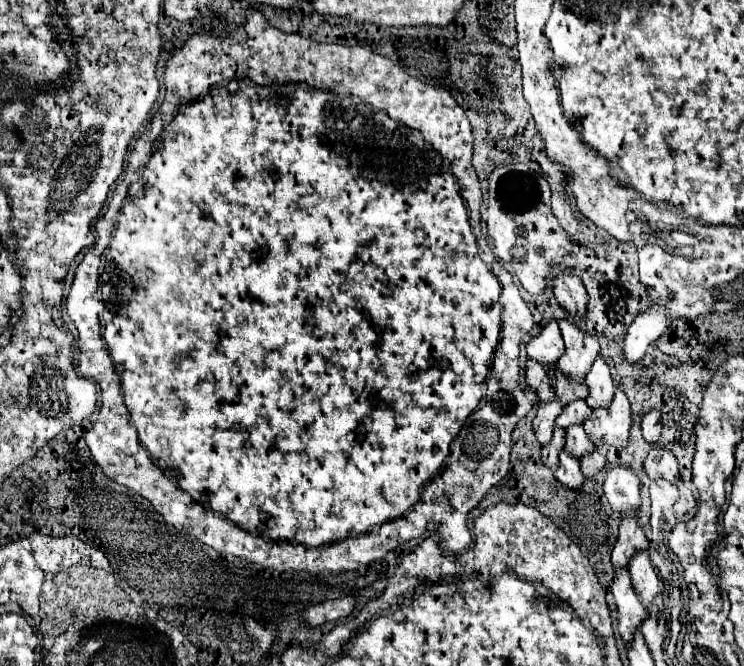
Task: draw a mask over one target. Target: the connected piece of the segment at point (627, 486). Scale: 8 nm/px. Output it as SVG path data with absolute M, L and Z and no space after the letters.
M608 466L606 480L604 480L604 496L606 496L608 504L612 506L612 510L620 512L622 516L636 512L640 508L640 480L638 480L638 476L630 468L624 470L622 466L616 466L616 468Z

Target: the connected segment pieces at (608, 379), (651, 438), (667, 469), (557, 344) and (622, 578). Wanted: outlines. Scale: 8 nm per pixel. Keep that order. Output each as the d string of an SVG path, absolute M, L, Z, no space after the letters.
M598 358L588 376L586 376L586 386L588 386L588 400L586 404L596 410L596 408L608 408L608 404L612 402L614 398L614 382L612 382L612 376L610 376L610 370L608 370L608 364Z
M652 410L642 418L642 436L648 444L654 444L660 438L660 430L662 430L662 420L660 420L660 412Z
M652 448L648 452L648 458L644 462L644 470L652 480L654 478L664 478L672 484L676 484L680 480L676 458L670 450L664 450L664 448Z
M552 320L540 332L540 336L536 336L528 342L526 350L528 350L528 358L542 364L544 370L556 370L558 358L564 354L564 342L562 342L562 336L558 330L558 322Z
M628 568L616 570L612 580L612 594L618 604L618 632L624 644L630 646L634 640L634 632L640 628L640 624L648 616L648 610L636 598L636 592L630 584Z

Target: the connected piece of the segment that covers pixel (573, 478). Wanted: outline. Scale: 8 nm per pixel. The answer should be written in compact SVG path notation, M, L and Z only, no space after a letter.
M566 452L560 454L560 468L554 472L554 476L562 486L566 486L570 490L580 490L584 484L584 476L580 472L580 462L572 460Z

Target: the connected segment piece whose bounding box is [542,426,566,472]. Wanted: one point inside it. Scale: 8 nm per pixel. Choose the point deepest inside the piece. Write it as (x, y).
(550, 453)

